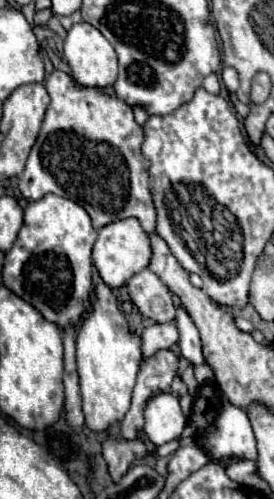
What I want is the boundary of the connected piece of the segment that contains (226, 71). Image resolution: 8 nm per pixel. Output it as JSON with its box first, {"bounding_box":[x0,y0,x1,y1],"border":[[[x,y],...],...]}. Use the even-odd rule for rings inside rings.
{"bounding_box":[222,67,238,91],"border":[[[224,67],[222,69],[222,81],[224,81],[228,91],[236,91],[238,89],[238,73],[236,73],[236,69]]]}

